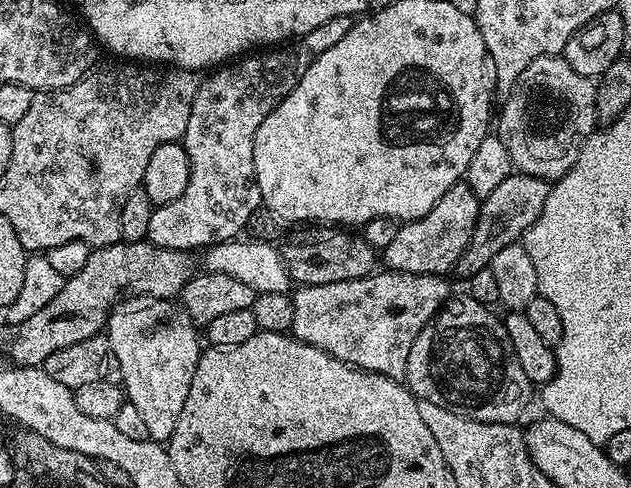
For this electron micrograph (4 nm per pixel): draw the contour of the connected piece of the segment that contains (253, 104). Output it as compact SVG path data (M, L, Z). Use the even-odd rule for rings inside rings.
M335 17L287 47L256 51L213 68L197 84L190 123L182 138L190 159L190 183L174 203L153 208L147 240L167 249L203 251L209 245L239 238L247 230L250 215L262 205L254 171L254 135L258 135L262 119L290 95L308 64L326 47L334 47L352 23L353 18Z

